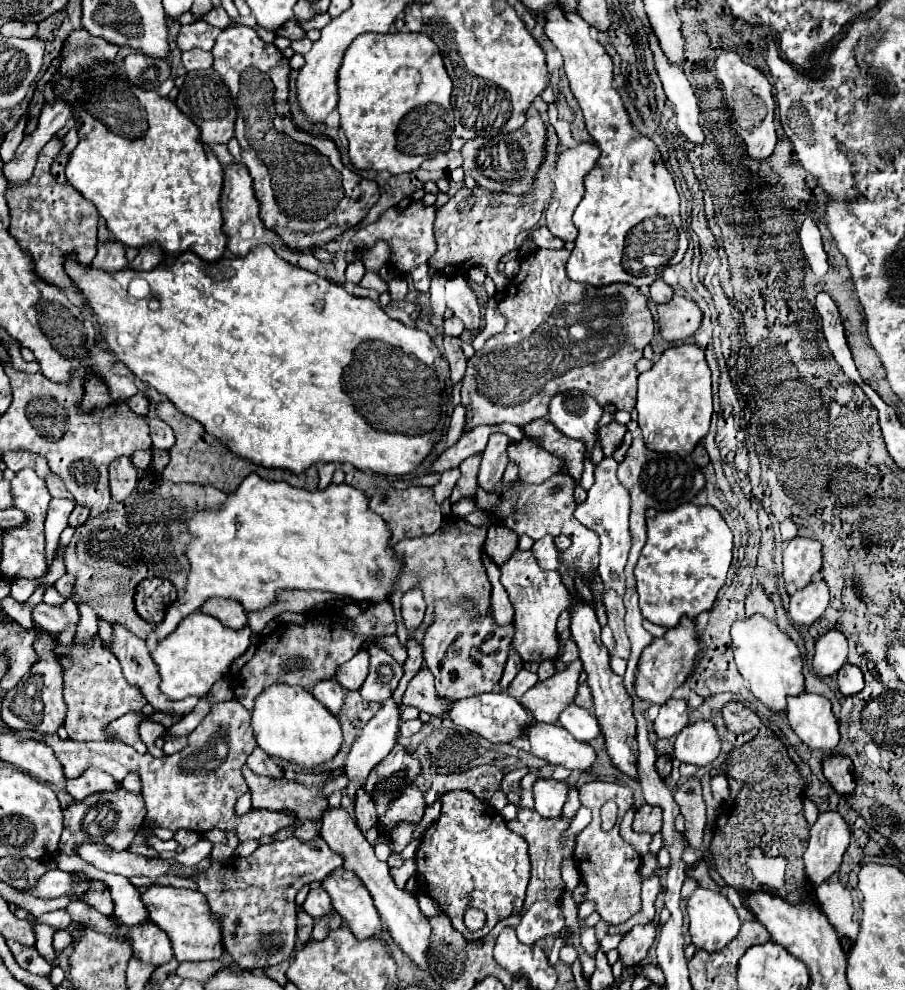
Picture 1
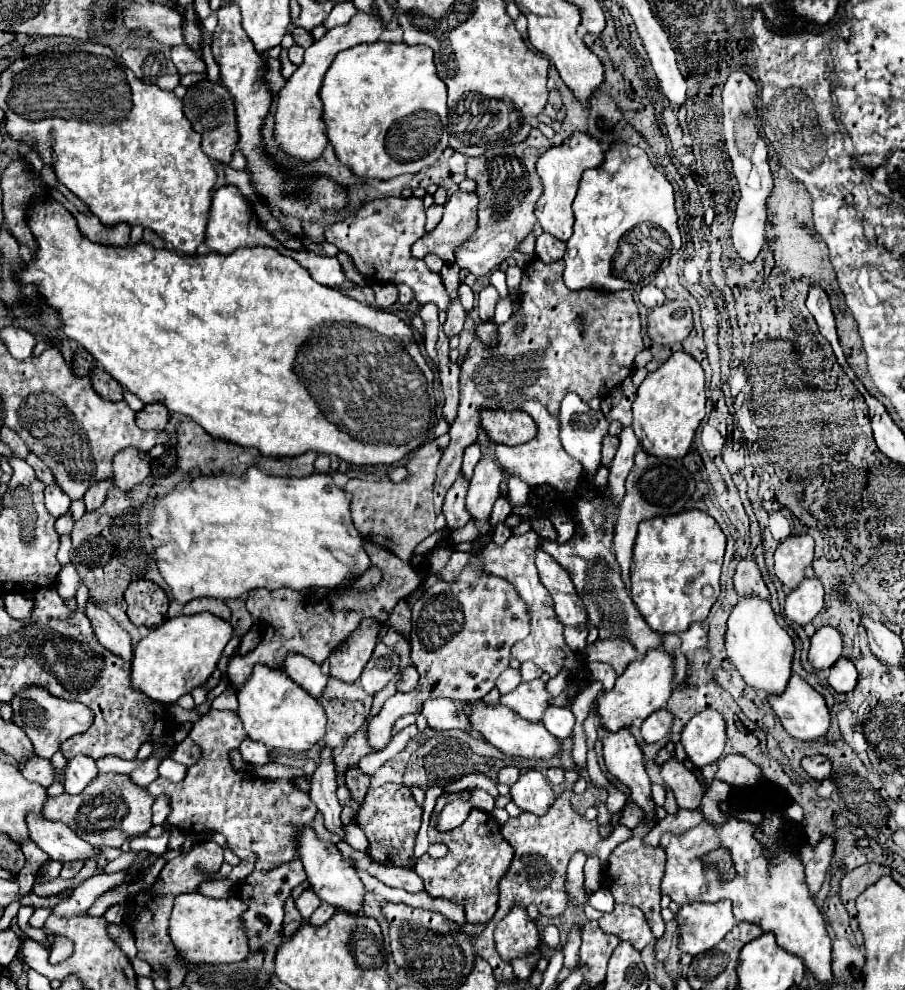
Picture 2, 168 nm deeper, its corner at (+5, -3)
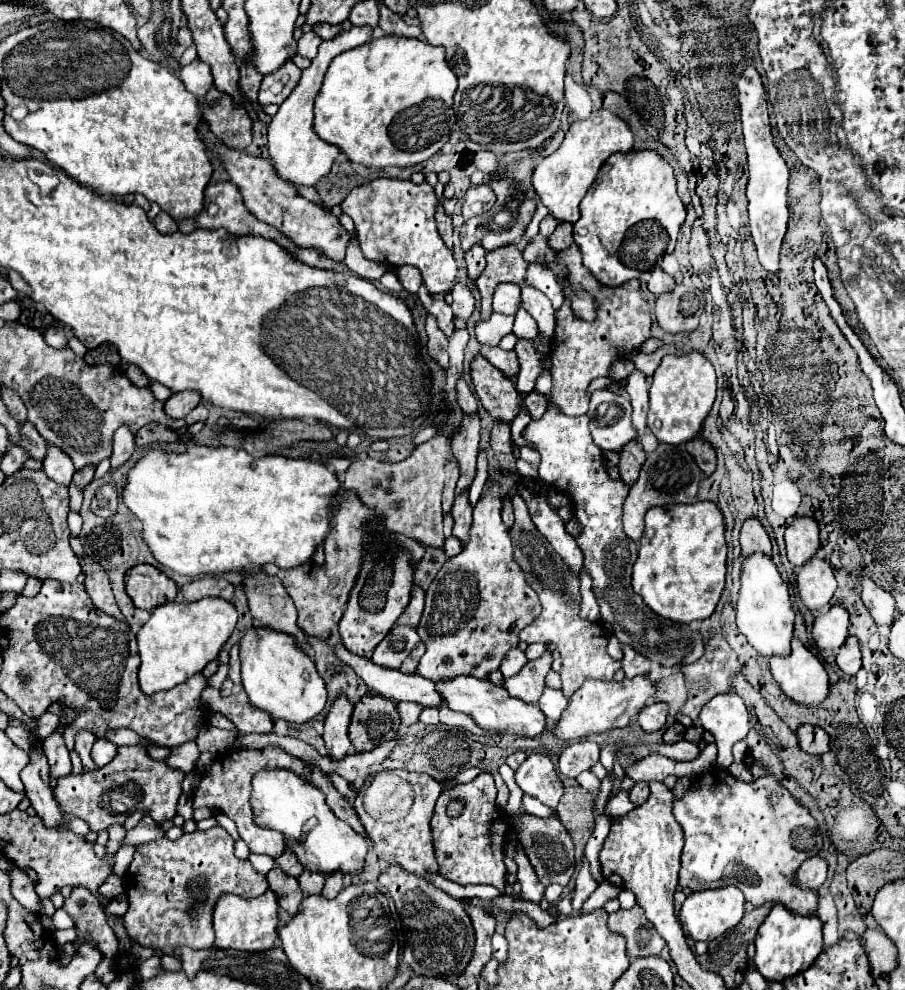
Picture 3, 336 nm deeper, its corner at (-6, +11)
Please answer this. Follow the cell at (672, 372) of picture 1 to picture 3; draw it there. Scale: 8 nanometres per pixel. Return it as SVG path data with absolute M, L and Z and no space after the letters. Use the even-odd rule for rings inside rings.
M697 351L689 355L665 355L659 369L653 375L649 395L651 395L651 403L649 403L647 425L653 431L653 435L661 443L669 443L669 445L687 443L699 433L715 401L715 369ZM655 419L661 421L659 429L653 425Z

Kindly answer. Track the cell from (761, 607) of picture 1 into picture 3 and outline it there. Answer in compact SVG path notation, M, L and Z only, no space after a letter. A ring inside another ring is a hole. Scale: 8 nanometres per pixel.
M751 517L743 523L743 527L741 527L741 549L743 549L743 555L751 555L755 551L761 551L767 557L771 557L769 535L757 517Z

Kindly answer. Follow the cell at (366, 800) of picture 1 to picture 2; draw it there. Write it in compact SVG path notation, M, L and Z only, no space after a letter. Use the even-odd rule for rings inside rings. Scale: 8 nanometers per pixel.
M356 767L354 769L348 769L346 771L346 787L350 791L350 797L358 805L362 805L362 799L366 797L366 791L370 787L370 777L364 775L364 773L360 773Z

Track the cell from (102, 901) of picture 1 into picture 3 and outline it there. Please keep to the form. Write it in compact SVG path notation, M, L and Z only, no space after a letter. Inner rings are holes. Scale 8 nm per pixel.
M121 895L121 897L111 899L105 911L107 911L107 915L111 915L111 917L121 917L121 915L127 911L127 897Z

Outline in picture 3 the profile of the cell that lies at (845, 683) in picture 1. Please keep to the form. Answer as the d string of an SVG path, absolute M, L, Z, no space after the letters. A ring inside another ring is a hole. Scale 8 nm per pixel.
M847 637L837 653L837 665L845 675L855 675L861 669L861 651L857 637Z

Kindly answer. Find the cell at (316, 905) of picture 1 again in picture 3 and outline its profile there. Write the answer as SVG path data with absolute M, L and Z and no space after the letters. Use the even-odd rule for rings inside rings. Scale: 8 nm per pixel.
M305 869L297 879L299 879L299 885L305 895L319 895L323 889L323 883L325 883L325 875L313 873L309 869Z

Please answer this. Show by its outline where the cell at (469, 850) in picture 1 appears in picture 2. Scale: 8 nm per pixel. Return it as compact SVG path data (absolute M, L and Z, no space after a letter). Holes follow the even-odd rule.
M468 791L444 793L434 807L432 821L428 827L428 837L432 839L432 843L444 843L448 847L448 855L442 859L434 859L426 853L420 859L416 859L414 871L424 881L424 889L432 897L444 897L452 903L464 905L466 921L484 925L492 919L492 915L498 909L498 883L502 875L506 875L506 867L510 867L510 859L514 859L514 849L510 847L510 843L506 843L506 839L498 841L502 837L498 821L492 815L486 815L484 811L478 809L472 809L468 819L460 827L452 831L438 831L436 829L438 815L444 809L444 805L454 799L468 799Z

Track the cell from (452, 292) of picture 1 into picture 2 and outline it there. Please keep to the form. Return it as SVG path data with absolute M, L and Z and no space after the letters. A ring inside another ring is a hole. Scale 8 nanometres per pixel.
M384 197L366 203L356 215L346 217L342 223L330 225L326 229L326 241L336 245L340 251L348 253L362 275L384 283L406 283L418 303L436 301L436 305L446 311L452 303L440 275L426 269L422 259L414 259L410 247L416 239L424 235L424 205L416 197Z

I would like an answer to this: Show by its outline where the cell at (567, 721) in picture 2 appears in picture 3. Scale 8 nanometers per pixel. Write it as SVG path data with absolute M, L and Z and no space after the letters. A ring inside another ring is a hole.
M545 687L543 693L541 693L541 697L539 697L537 707L545 713L547 723L553 725L553 723L557 723L561 719L561 713L567 707L567 699L565 699L565 695L561 691L551 689L551 687Z

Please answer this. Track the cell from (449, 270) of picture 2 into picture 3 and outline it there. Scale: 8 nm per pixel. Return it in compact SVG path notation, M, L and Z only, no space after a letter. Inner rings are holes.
M457 283L451 289L451 297L453 297L453 303L451 303L453 315L459 317L459 319L469 319L469 315L473 313L473 305L475 305L471 289L463 283Z

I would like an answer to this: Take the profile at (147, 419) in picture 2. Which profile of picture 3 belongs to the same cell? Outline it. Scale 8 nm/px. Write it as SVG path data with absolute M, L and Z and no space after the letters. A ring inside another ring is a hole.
M193 391L173 393L171 399L165 403L165 413L173 419L181 419L181 417L185 417L185 413L195 409L199 403L201 403L201 397L197 397L197 393L193 393Z

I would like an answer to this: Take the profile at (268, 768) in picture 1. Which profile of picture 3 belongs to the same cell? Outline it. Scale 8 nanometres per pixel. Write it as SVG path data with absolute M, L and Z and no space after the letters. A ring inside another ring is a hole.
M205 687L201 701L207 709L223 713L241 733L271 733L273 729L273 719L269 713L253 709L243 689L235 689L231 697L221 697L217 689Z

